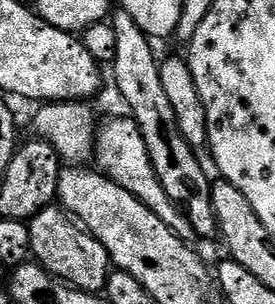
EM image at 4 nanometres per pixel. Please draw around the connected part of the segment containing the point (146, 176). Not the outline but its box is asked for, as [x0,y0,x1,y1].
[96,115,197,243]

